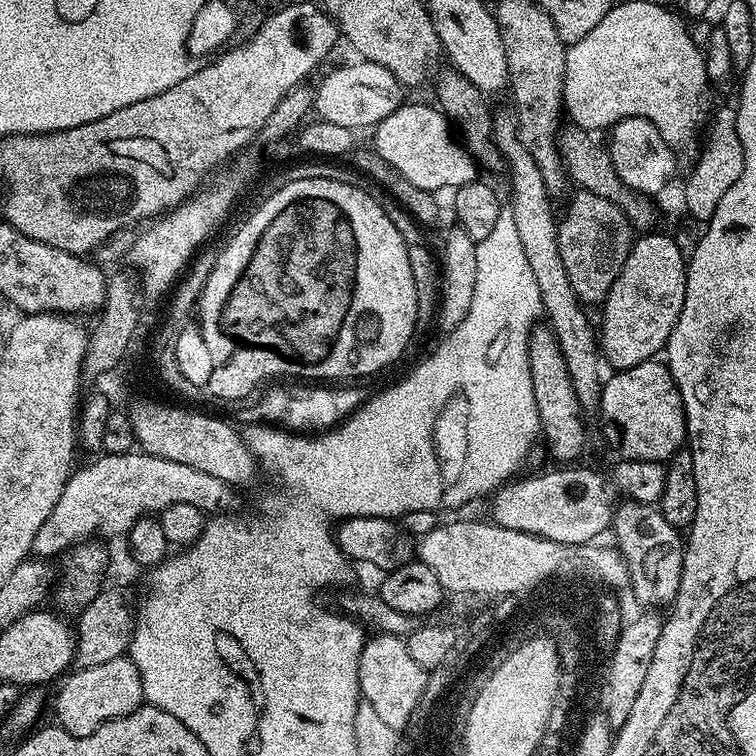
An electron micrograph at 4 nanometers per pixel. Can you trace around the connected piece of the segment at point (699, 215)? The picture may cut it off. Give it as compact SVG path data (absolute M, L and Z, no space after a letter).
M735 107L720 108L716 113L711 113L707 121L706 131L702 136L702 143L699 145L700 157L696 160L696 166L688 176L684 184L684 208L689 217L701 222L707 222L718 210L718 202L726 195L726 190L738 182L744 165L744 151L742 141L738 139L738 122L736 121Z

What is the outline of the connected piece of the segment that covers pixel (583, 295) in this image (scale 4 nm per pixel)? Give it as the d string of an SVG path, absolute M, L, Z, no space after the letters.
M576 190L567 200L568 209L558 220L562 266L566 266L566 278L570 278L570 286L574 286L574 294L580 303L600 306L610 294L610 286L614 286L618 274L622 274L622 266L626 266L626 258L634 243L634 229L614 202L606 202L606 198L598 198L598 194Z

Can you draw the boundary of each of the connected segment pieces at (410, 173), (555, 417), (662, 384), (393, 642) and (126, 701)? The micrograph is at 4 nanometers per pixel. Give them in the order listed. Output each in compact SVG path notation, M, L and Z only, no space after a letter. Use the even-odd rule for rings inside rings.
M405 102L398 110L394 110L394 114L390 114L390 118L382 118L382 122L376 125L374 149L398 174L424 190L440 192L444 187L461 188L470 183L471 180L477 179L478 165L459 139L452 140L451 131L453 132L450 121L439 107L432 105L431 108L428 104Z
M537 326L528 336L528 361L530 382L534 382L534 402L538 406L542 440L548 443L548 452L556 462L576 462L584 452L588 432L584 429L582 409L578 394L570 382L570 370L566 370L566 358L562 358L560 343L551 327ZM544 327L544 328L543 328Z
M653 358L638 366L621 368L611 373L612 377L603 381L600 389L600 428L608 439L608 444L617 452L617 457L625 460L658 460L667 462L679 448L685 447L688 423L684 413L682 394L670 374L667 363Z
M376 634L365 639L360 655L360 694L374 706L375 713L397 730L413 723L416 709L423 698L426 670L410 658L407 643L398 636Z
M127 655L110 658L110 662L102 662L99 666L86 666L69 671L60 686L56 692L55 723L75 736L94 734L98 726L130 714L141 707L144 700L140 671Z

